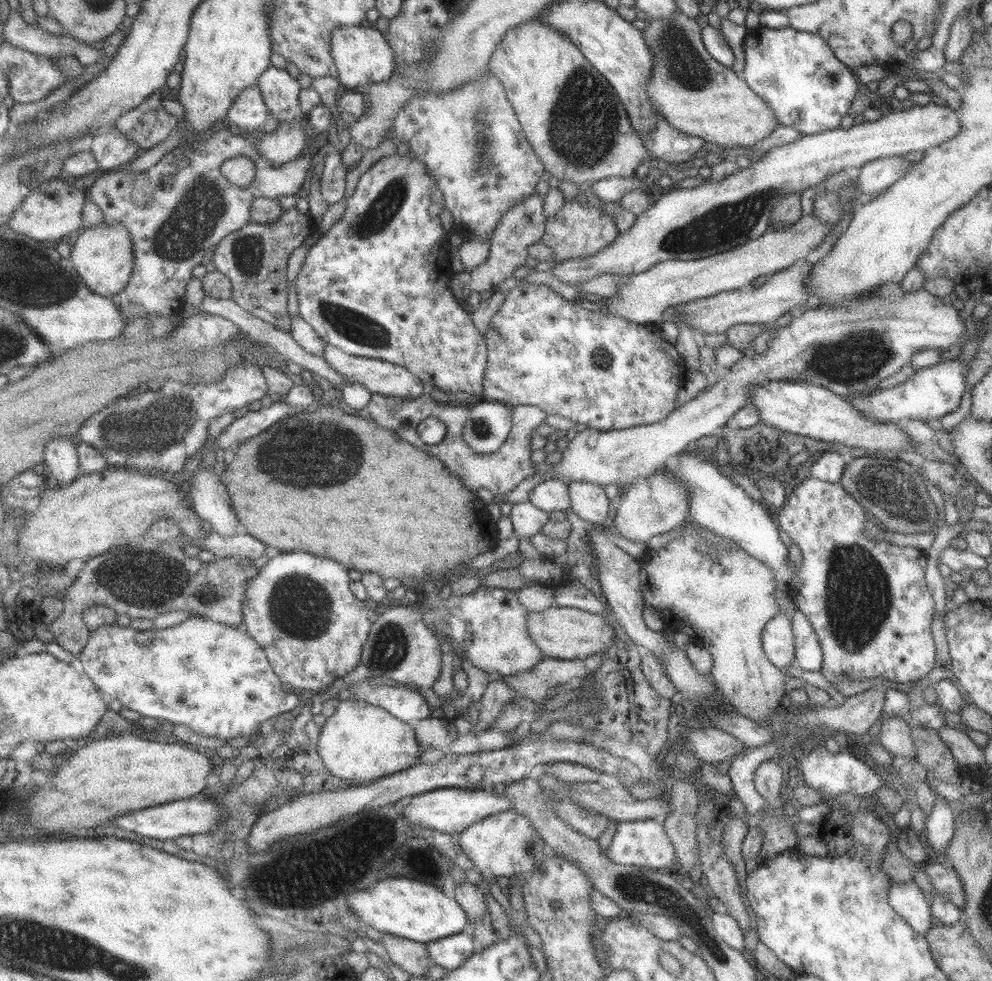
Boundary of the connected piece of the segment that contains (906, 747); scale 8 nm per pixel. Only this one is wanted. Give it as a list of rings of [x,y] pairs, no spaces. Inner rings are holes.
[[[904,717],[884,718],[884,723],[878,723],[876,732],[878,743],[892,757],[916,758],[917,750],[910,738],[910,727]]]

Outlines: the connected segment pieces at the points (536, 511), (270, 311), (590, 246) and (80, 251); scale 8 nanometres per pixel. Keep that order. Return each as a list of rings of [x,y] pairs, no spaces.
[[[530,500],[513,504],[513,510],[509,518],[513,524],[514,533],[517,538],[535,536],[543,530],[543,526],[550,521],[554,515],[541,510]]]
[[[296,207],[284,210],[277,221],[261,224],[249,223],[227,236],[213,250],[212,262],[233,283],[233,299],[242,308],[263,321],[275,325],[285,332],[291,332],[289,314],[289,278],[287,266],[291,253],[299,248],[316,228],[314,220],[301,213]]]
[[[576,198],[560,206],[560,212],[548,218],[546,234],[542,243],[549,246],[556,261],[585,259],[609,247],[619,236],[615,222],[601,210],[588,206],[583,208]]]
[[[104,222],[84,230],[78,236],[70,258],[87,283],[87,287],[101,296],[109,297],[127,288],[133,274],[133,266],[135,266],[135,250],[134,238],[131,237],[131,232],[125,225]]]

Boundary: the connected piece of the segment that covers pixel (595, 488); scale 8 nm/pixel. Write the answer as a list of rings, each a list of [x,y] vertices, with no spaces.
[[[573,481],[569,485],[572,510],[579,518],[595,525],[608,522],[609,503],[601,486],[587,481]]]

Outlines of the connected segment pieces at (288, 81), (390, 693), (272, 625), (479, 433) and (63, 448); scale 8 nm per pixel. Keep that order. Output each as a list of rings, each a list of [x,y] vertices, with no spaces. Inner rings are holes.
[[[271,65],[259,79],[258,82],[263,91],[263,97],[267,107],[269,107],[269,116],[277,119],[277,126],[283,123],[305,123],[305,131],[309,135],[309,139],[319,135],[315,130],[315,126],[311,124],[310,114],[301,110],[299,104],[299,92],[301,92],[301,84],[299,80],[286,68],[277,68]]]
[[[367,681],[349,687],[353,697],[369,704],[383,706],[404,722],[431,717],[431,706],[419,694],[418,689],[408,686],[371,686]]]
[[[292,551],[281,552],[274,556],[267,566],[261,566],[263,572],[257,574],[257,578],[253,578],[245,590],[247,594],[247,600],[243,602],[243,624],[247,631],[253,638],[261,644],[265,653],[267,653],[270,664],[274,666],[274,672],[282,678],[282,682],[286,685],[289,684],[294,691],[301,692],[302,695],[311,693],[325,693],[329,684],[334,684],[337,680],[347,676],[349,672],[353,672],[357,666],[360,665],[362,656],[364,653],[364,646],[367,639],[370,638],[371,630],[378,619],[380,609],[371,610],[365,601],[355,596],[352,591],[352,580],[349,576],[349,568],[339,564],[337,560],[327,560],[327,558],[321,558],[321,556],[313,556],[309,552],[305,551]]]
[[[482,398],[471,407],[471,416],[465,425],[465,442],[477,453],[498,452],[513,427],[511,404]]]
[[[59,436],[51,440],[46,446],[46,462],[50,473],[58,481],[58,484],[73,484],[83,474],[78,454],[78,444],[74,444],[69,436]]]

